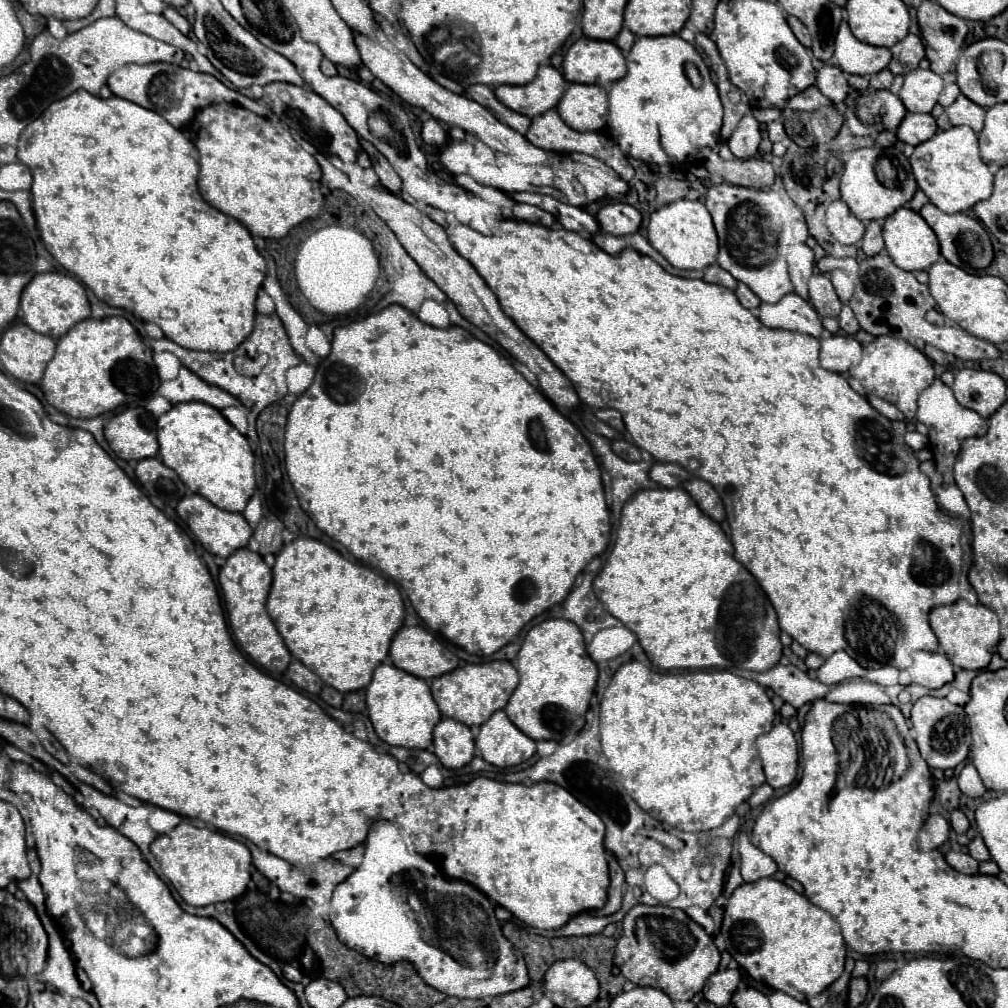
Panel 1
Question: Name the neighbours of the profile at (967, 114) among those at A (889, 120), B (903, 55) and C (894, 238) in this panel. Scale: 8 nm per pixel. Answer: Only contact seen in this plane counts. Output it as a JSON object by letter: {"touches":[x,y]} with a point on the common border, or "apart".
{"A":"apart","B":"apart","C":"apart"}

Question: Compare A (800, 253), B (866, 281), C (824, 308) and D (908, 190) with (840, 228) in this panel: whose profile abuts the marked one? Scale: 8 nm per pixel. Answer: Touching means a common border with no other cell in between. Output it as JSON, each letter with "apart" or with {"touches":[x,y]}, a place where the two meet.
{"A":"apart","B":"apart","C":"apart","D":{"touches":[852,212]}}

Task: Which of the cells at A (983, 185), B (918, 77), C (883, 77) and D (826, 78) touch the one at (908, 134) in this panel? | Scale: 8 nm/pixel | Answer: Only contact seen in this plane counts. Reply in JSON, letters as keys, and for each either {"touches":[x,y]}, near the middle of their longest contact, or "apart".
{"A":{"touches":[925,140]},"B":{"touches":[919,110]},"C":"apart","D":"apart"}

